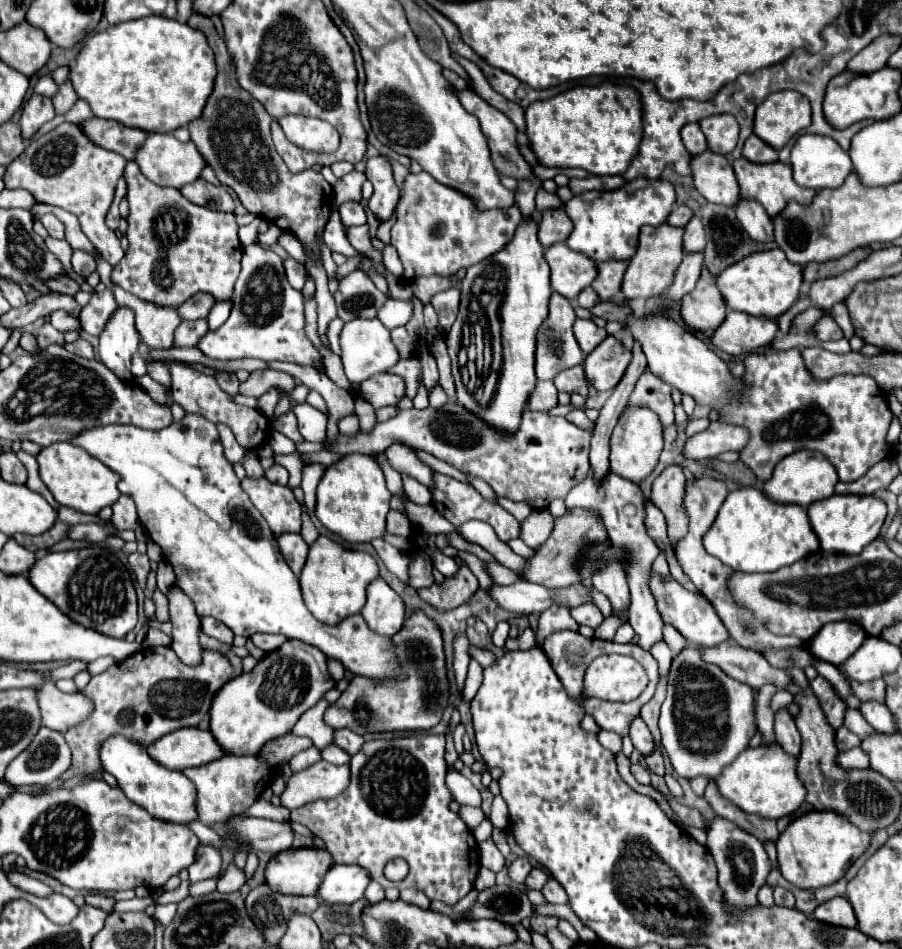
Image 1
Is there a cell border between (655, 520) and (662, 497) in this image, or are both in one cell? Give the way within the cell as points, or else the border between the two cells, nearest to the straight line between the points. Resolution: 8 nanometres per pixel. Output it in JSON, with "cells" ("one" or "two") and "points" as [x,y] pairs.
{"cells":"two","points":[[650,500],[665,515],[668,536],[670,536],[673,547]]}

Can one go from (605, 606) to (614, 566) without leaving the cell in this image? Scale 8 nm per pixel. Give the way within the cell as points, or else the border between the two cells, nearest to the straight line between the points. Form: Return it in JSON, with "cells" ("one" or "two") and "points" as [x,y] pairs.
{"cells":"two","points":[[591,579],[593,580],[593,585],[595,586],[595,589],[599,590],[601,593],[605,594],[610,599],[613,606],[613,612]]}

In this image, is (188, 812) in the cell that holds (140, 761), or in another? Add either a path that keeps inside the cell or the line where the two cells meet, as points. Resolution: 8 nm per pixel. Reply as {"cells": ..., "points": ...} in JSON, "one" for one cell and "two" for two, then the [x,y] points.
{"cells":"one","points":[[166,788]]}

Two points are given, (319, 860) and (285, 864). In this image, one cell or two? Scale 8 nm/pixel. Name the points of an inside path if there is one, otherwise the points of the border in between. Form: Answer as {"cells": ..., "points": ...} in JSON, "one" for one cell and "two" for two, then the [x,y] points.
{"cells":"one","points":[[302,868]]}

